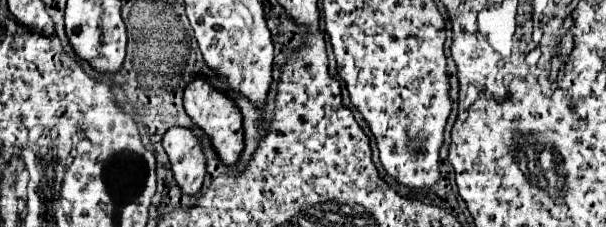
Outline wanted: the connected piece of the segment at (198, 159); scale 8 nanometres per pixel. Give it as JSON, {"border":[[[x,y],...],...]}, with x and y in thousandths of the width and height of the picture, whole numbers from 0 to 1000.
{"border":[[[302,555],[279,564],[269,599],[269,652],[282,705],[285,775],[302,855],[328,846],[338,784],[342,705],[332,617],[318,590],[318,573]]]}

